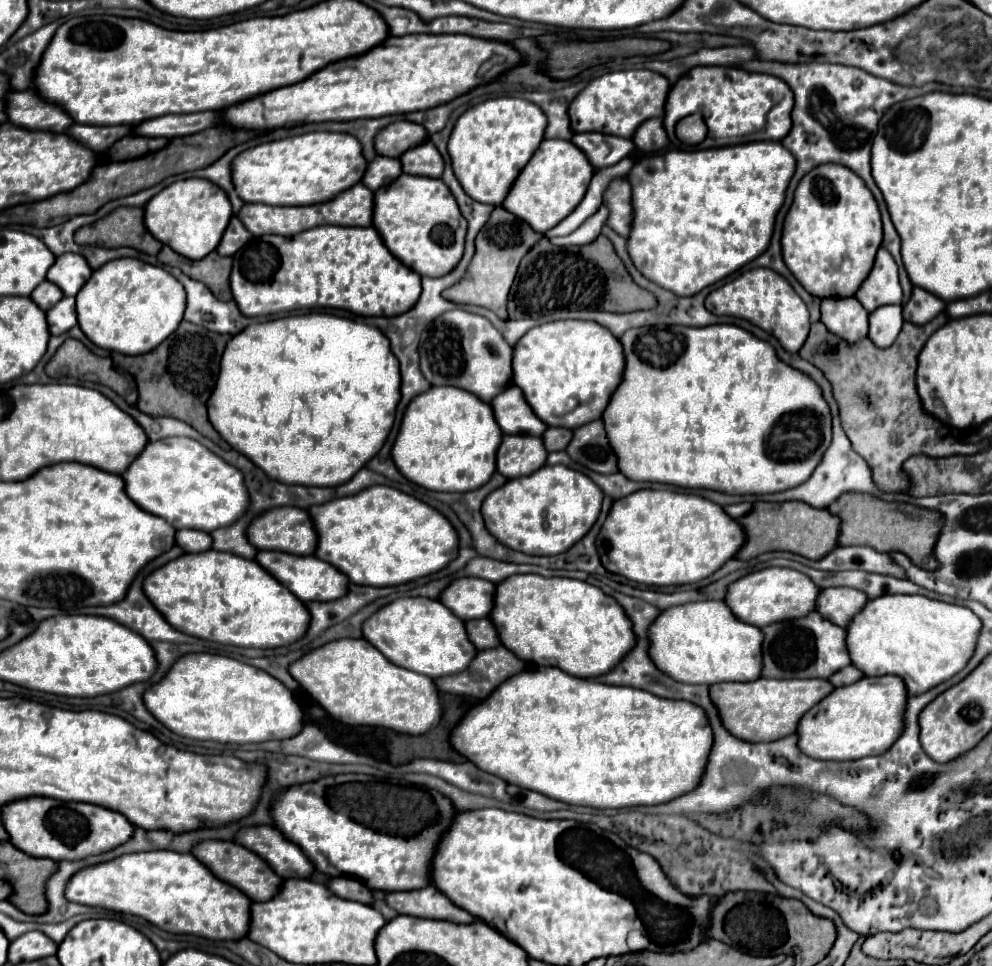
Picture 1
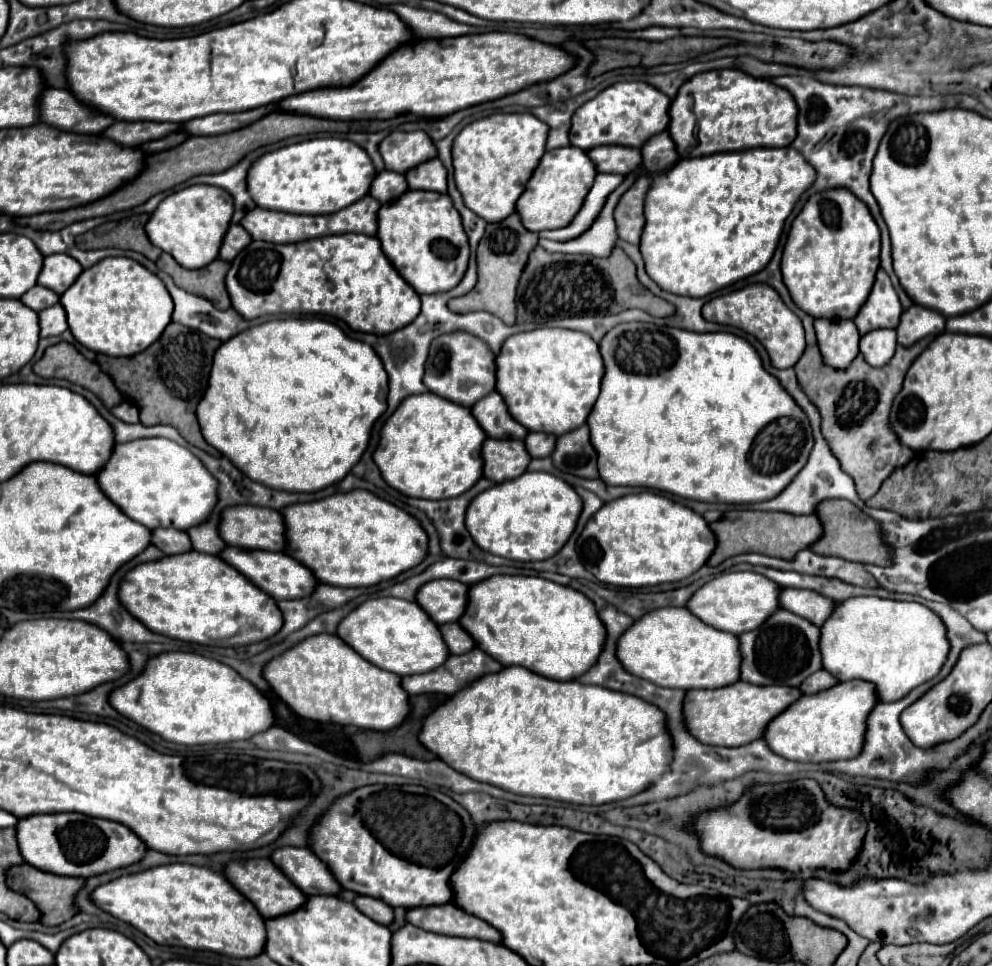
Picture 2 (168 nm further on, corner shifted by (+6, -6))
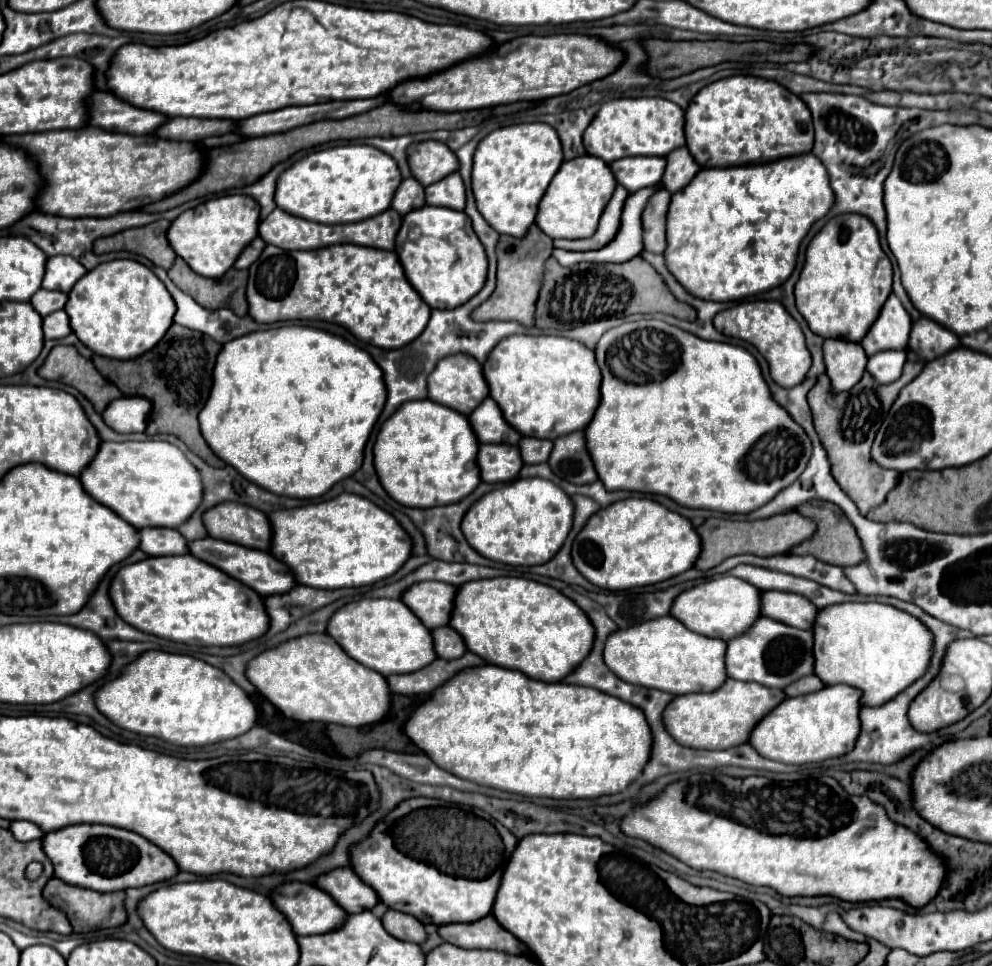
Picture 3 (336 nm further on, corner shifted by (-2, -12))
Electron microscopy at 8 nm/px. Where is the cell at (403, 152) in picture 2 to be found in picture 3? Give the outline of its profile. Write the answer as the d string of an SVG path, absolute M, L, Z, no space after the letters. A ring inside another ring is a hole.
M426 140L418 144L410 144L408 148L408 166L412 176L422 184L428 186L432 182L442 180L444 176L458 170L458 158L446 144Z

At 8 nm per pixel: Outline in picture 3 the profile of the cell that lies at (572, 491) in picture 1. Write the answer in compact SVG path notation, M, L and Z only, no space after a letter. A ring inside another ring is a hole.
M518 478L508 482L470 508L462 520L462 532L478 554L510 564L536 566L552 560L564 546L574 524L574 502L560 486L544 478Z

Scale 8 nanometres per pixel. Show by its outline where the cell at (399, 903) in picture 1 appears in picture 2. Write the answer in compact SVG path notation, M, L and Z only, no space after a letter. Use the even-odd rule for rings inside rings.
M456 904L412 908L412 910L408 910L406 920L422 930L436 932L436 934L466 936L466 938L478 938L478 940L502 944L502 934L496 928L492 928L484 920L464 912Z

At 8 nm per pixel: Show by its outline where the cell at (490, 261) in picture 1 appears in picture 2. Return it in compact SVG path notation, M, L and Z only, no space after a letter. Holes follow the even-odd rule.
M512 214L510 218L498 222L498 224L488 224L486 234L478 244L478 284L474 286L472 292L460 298L452 298L448 302L448 308L452 312L474 312L474 310L486 310L494 316L498 316L506 324L516 322L516 286L520 280L520 274L526 266L528 254L534 250L538 244L538 234L530 232L522 226L520 216Z

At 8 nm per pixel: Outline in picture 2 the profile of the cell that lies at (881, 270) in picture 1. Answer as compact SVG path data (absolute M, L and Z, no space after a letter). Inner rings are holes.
M880 268L876 274L874 288L866 304L860 308L858 316L854 318L854 324L860 336L864 336L878 328L896 328L900 322L900 314L902 314L900 300L892 288L888 274Z

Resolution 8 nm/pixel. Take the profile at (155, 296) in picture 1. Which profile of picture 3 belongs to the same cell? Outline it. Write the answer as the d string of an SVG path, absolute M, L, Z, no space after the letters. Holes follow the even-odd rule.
M112 260L90 270L68 294L66 314L78 340L94 354L130 360L148 352L172 324L176 304L158 276L136 260Z

